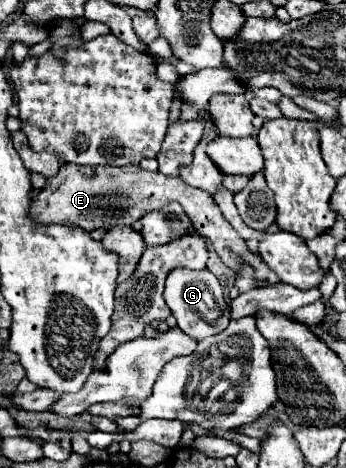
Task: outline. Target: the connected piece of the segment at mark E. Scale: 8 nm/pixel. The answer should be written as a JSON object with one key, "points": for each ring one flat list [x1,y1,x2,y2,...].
{"points":[[62,164,58,174,46,180,46,186,34,196,32,200,32,222,40,224,72,224,80,226,88,232,92,230,110,230,116,226,132,226,138,218,142,218,146,212,160,210,168,202,178,202,184,212,188,214,192,226,196,232,200,232,204,238,208,238,222,258,222,262,234,270,242,270,242,262,254,268,254,278,258,286,272,286,274,282,280,282,268,266,264,266,264,260,250,252,246,246,246,240,230,226,230,222,222,216,218,204,210,194,206,194,200,188,188,186,178,176,164,176,160,172,146,172,140,166,78,166,78,164]]}

